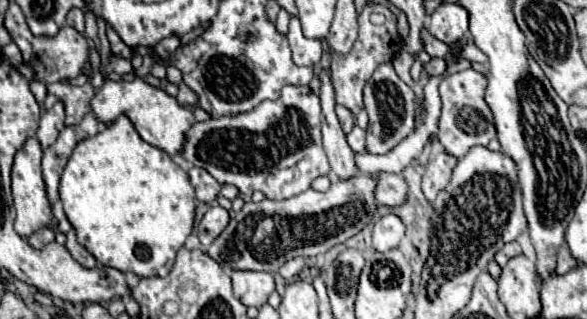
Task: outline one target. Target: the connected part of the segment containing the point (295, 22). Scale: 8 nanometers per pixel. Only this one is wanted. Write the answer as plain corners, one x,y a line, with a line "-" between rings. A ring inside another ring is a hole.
290,16
290,26
288,26
288,42
292,50
292,60
296,66
316,66
322,56
322,42
304,38
300,20
296,16

